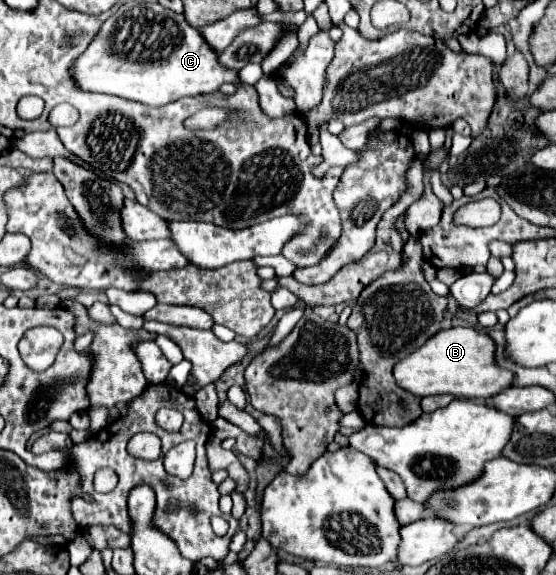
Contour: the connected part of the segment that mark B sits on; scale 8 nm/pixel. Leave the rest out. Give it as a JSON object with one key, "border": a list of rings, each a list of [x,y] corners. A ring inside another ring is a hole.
{"border":[[[450,327],[430,337],[422,349],[394,367],[396,383],[414,395],[452,393],[466,399],[488,399],[512,385],[514,373],[496,365],[496,343],[486,331],[472,327]]]}

